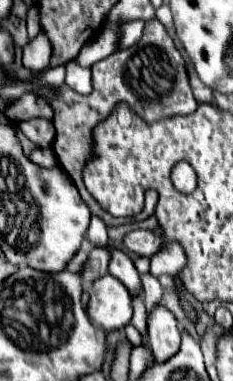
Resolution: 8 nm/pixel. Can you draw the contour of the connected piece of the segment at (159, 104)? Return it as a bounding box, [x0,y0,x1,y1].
[48,19,198,215]

